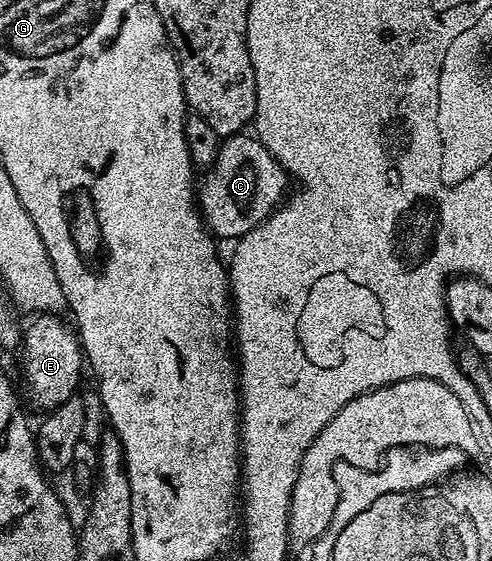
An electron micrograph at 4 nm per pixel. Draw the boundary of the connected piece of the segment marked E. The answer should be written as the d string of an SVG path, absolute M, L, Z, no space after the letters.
M40 314L32 325L22 332L22 347L19 349L20 372L24 375L24 384L28 387L28 396L36 408L51 410L62 406L71 396L77 395L80 384L80 371L85 371L86 357L80 347L80 341L69 321L56 320L55 315Z

